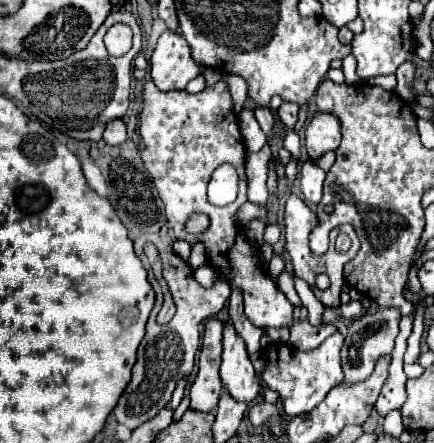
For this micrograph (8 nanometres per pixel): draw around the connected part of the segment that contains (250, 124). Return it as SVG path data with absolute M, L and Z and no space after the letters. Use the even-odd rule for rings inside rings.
M243 109L239 113L239 121L241 121L241 133L245 137L247 151L259 151L267 143L267 137L263 135L253 111L251 109Z

